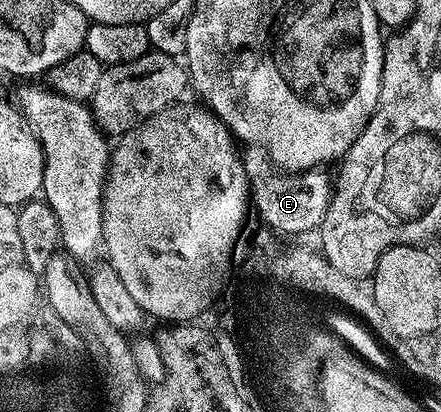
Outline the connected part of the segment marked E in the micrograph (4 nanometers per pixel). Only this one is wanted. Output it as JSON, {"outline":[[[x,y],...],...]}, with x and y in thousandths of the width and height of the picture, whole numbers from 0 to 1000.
{"outline":[[[583,354],[558,357],[551,386],[571,502],[624,561],[649,563],[655,578],[669,578],[680,561],[726,556],[751,473],[751,437],[735,427],[735,415],[649,422],[612,398],[608,379]]]}

